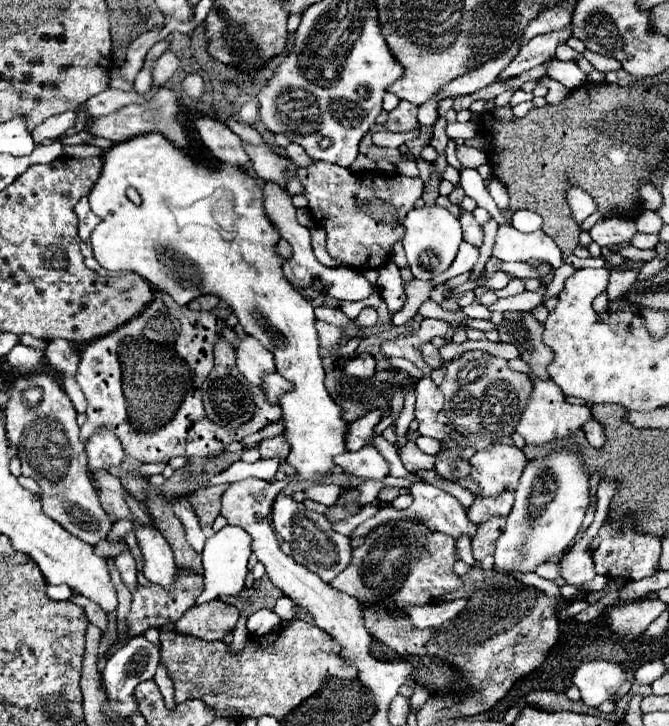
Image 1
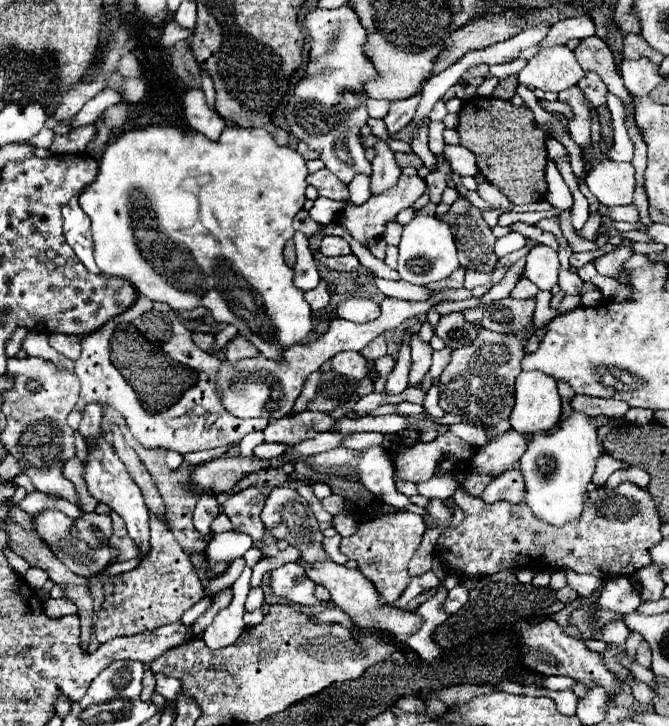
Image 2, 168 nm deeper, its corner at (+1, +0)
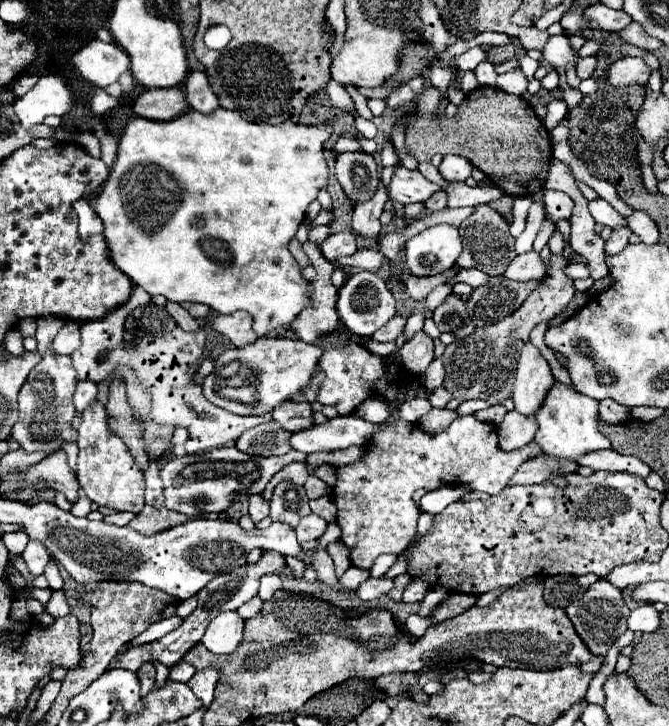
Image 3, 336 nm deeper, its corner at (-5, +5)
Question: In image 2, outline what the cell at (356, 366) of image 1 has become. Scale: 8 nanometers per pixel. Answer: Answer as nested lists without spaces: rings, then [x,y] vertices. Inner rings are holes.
[[[378,336],[378,338],[376,338],[376,340],[372,340],[366,348],[362,348],[362,350],[360,350],[360,354],[362,354],[368,362],[372,362],[372,364],[374,364],[378,358],[386,356],[386,346],[388,346],[388,344],[386,344],[386,340],[384,340],[382,336]]]

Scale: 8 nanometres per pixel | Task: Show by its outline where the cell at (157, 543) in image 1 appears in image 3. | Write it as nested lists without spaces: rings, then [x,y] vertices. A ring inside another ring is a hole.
[[[92,403],[82,413],[82,425],[78,427],[78,483],[96,505],[110,507],[114,511],[140,513],[144,507],[144,475],[134,463],[128,447],[116,437],[106,423],[106,411],[102,403]]]

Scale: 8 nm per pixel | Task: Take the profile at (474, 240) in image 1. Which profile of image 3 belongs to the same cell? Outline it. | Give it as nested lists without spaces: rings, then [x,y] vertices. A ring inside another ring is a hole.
[[[488,205],[476,207],[476,213],[470,215],[470,219],[466,219],[466,223],[462,223],[460,235],[462,235],[462,243],[464,243],[464,249],[456,261],[460,267],[468,267],[468,269],[476,267],[488,275],[502,275],[506,271],[506,267],[512,263],[512,259],[516,257],[514,237],[508,231],[508,223],[496,211],[492,211]]]

